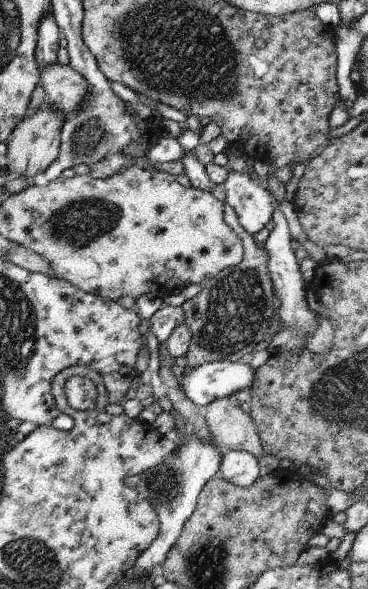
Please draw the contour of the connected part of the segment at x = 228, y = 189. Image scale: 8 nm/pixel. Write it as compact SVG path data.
M229 171L227 179L223 183L225 185L225 203L233 207L243 229L252 236L259 233L273 219L272 213L275 213L275 209L280 206L280 201L271 197L268 189L259 186L249 174Z

